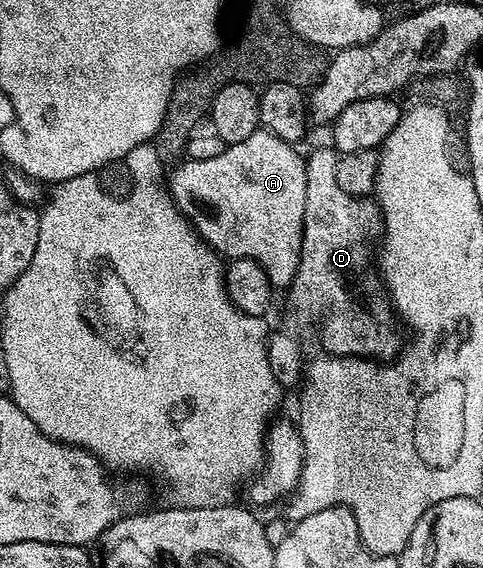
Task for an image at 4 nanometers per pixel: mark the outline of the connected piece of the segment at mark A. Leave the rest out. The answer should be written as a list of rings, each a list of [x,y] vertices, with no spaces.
[[[258,128],[254,134],[247,136],[247,140],[228,143],[225,150],[219,152],[219,156],[178,161],[178,166],[170,172],[167,181],[167,189],[173,195],[178,210],[193,223],[201,239],[226,259],[255,260],[277,292],[284,291],[293,283],[301,255],[301,233],[307,204],[307,172],[305,158],[297,149],[294,143],[275,136],[269,130]]]

